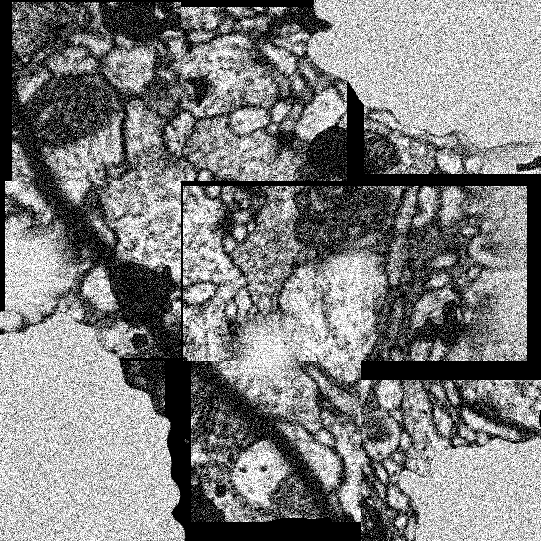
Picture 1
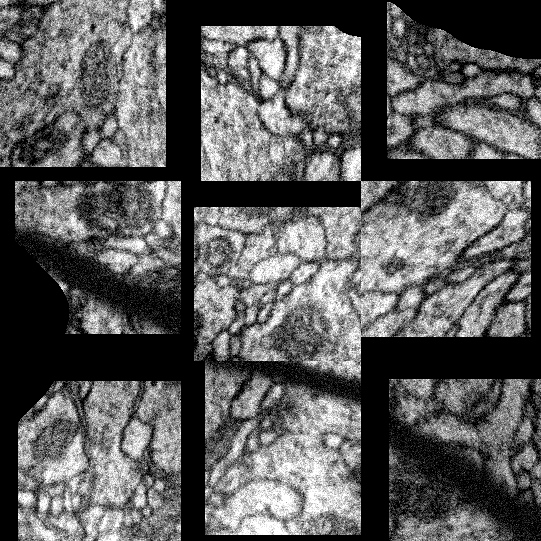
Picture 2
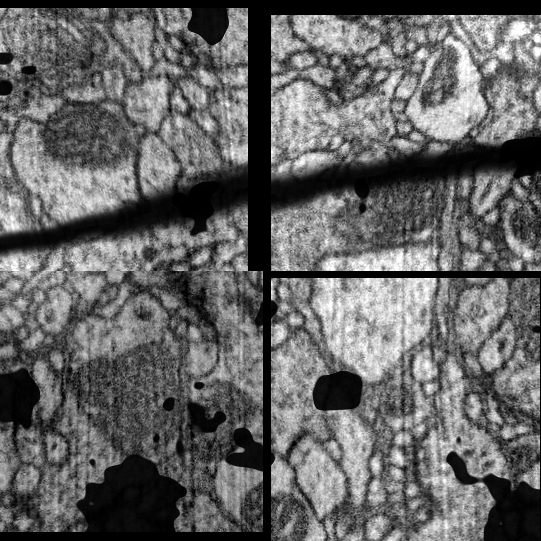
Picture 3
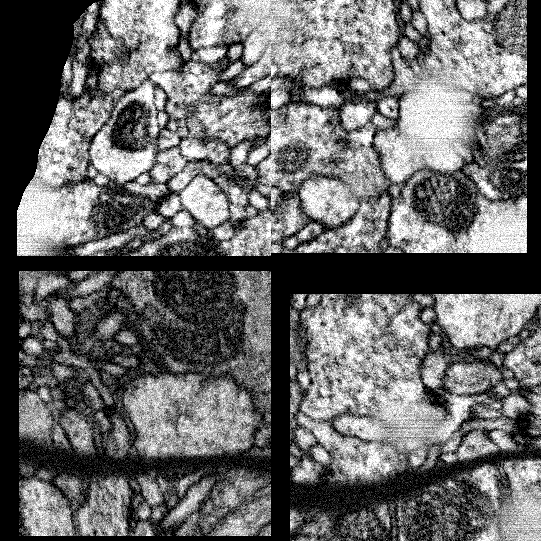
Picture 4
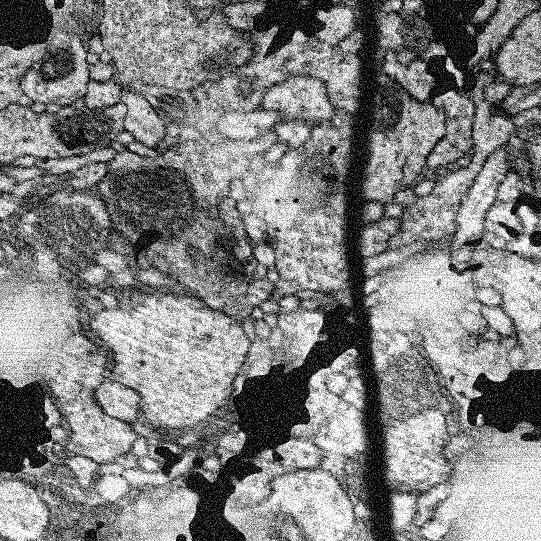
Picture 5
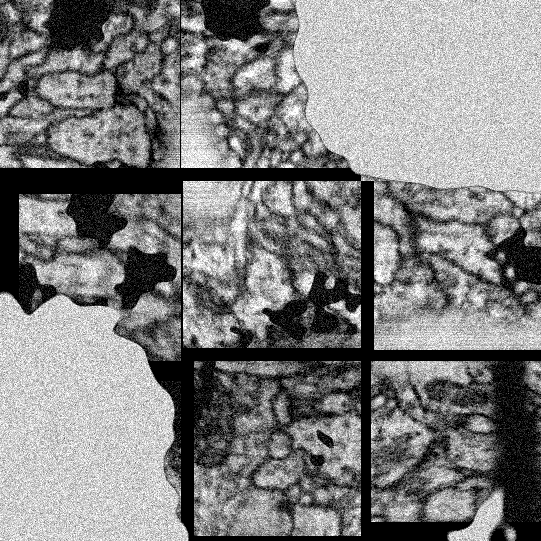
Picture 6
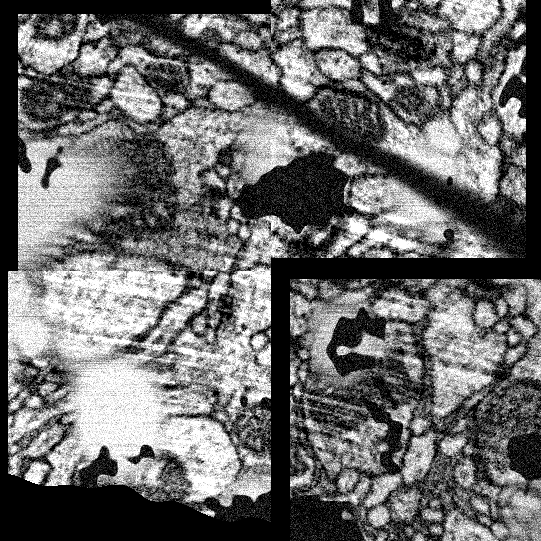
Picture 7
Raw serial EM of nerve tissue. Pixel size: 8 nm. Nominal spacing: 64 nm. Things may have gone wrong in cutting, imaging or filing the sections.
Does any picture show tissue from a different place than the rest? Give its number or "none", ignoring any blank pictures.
6

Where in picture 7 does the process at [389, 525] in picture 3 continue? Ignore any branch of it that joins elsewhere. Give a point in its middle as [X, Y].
[34, 476]

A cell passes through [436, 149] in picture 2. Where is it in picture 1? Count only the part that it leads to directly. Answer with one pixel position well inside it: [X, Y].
[75, 60]

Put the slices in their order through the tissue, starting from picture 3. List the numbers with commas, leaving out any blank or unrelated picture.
3, 1, 4, 7, 5, 2

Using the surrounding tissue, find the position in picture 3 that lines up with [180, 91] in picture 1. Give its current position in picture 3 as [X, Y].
[190, 140]

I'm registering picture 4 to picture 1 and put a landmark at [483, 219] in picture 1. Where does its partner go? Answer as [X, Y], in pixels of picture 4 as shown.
[41, 331]

